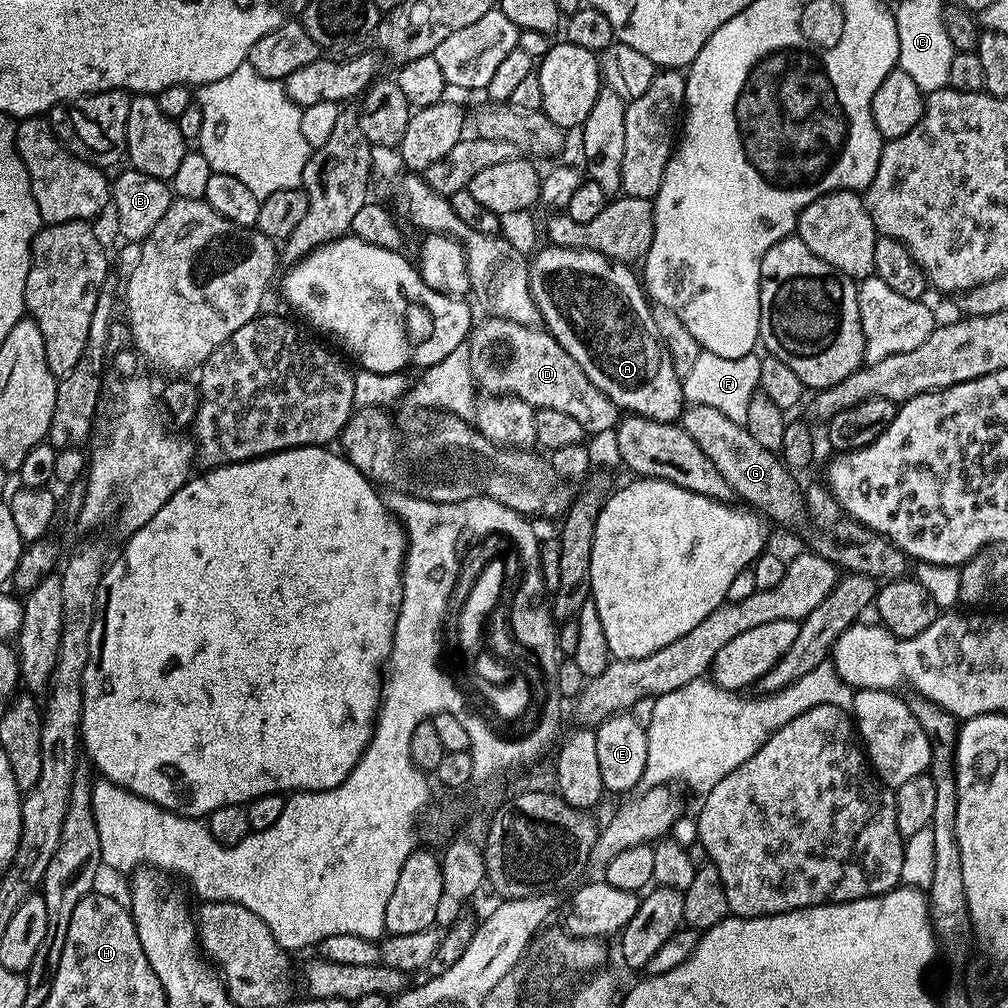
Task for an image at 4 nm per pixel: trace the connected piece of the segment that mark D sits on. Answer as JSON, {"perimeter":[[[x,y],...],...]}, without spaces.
{"perimeter":[[[488,316],[473,327],[467,341],[473,381],[485,393],[494,396],[517,396],[537,410],[562,410],[582,422],[585,433],[611,433],[622,419],[621,409],[562,350],[562,346],[543,327],[522,326],[500,316]]]}

